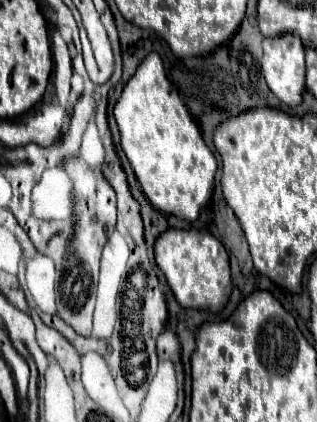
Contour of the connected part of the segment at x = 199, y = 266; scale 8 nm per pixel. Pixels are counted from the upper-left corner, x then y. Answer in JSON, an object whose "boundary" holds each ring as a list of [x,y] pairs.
{"boundary":[[[170,228],[156,238],[154,258],[180,306],[212,308],[212,312],[218,312],[226,304],[230,294],[228,254],[210,232]]]}

